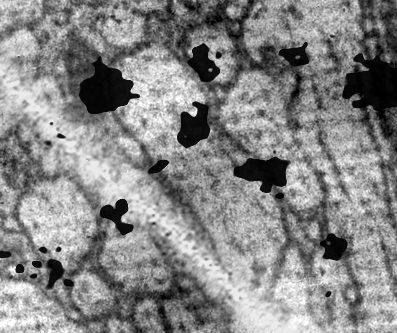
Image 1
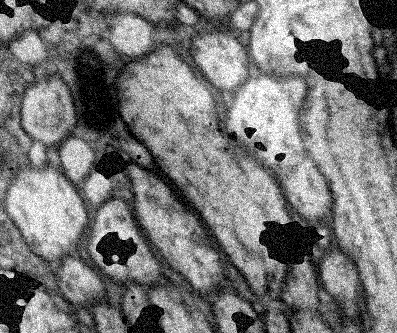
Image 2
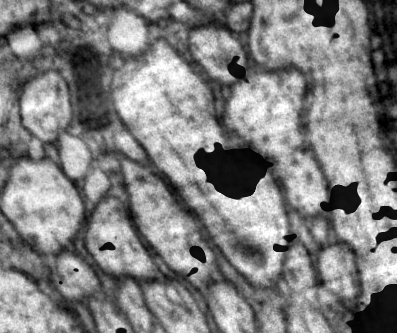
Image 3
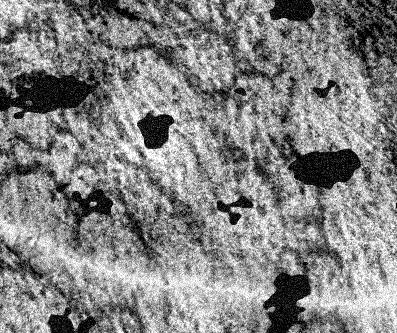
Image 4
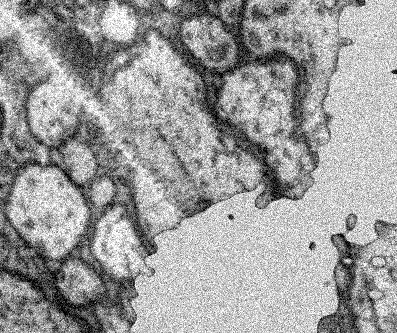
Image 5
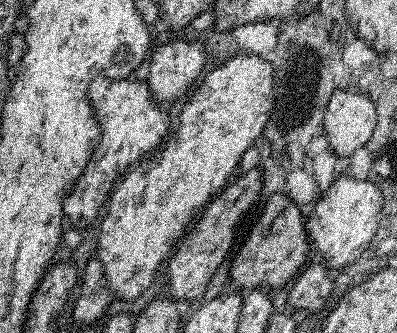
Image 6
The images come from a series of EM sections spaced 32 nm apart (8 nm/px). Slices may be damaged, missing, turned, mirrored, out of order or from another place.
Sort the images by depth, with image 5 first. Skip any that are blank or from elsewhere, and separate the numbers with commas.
5, 3, 2, 1, 4, 6

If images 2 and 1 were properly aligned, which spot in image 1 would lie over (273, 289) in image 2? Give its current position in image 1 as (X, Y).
(261, 283)

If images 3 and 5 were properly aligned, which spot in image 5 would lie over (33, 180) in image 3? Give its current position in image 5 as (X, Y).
(40, 188)

